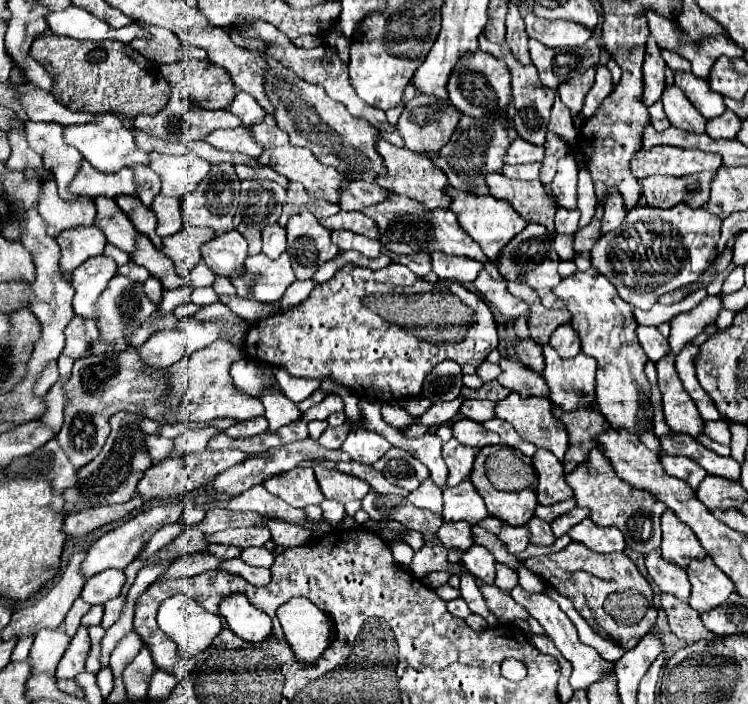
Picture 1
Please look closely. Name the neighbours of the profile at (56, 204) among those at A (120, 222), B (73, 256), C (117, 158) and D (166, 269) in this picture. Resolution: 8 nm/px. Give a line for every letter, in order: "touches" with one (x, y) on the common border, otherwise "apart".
A: touches (95, 210)
B: touches (72, 228)
C: apart
D: apart

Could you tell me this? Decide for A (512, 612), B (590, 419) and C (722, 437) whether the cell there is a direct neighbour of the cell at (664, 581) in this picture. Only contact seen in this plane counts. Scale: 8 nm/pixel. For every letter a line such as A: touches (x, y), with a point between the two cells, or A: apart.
A: apart
B: apart
C: apart

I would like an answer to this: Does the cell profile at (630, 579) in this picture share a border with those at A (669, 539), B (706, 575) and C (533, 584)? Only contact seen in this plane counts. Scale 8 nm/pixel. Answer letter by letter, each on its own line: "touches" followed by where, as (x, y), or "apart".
A: apart
B: apart
C: touches (534, 572)

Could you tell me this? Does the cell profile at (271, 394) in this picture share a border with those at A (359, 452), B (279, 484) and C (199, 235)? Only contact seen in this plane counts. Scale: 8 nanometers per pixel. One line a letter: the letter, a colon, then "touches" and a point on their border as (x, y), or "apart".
A: apart
B: apart
C: apart

